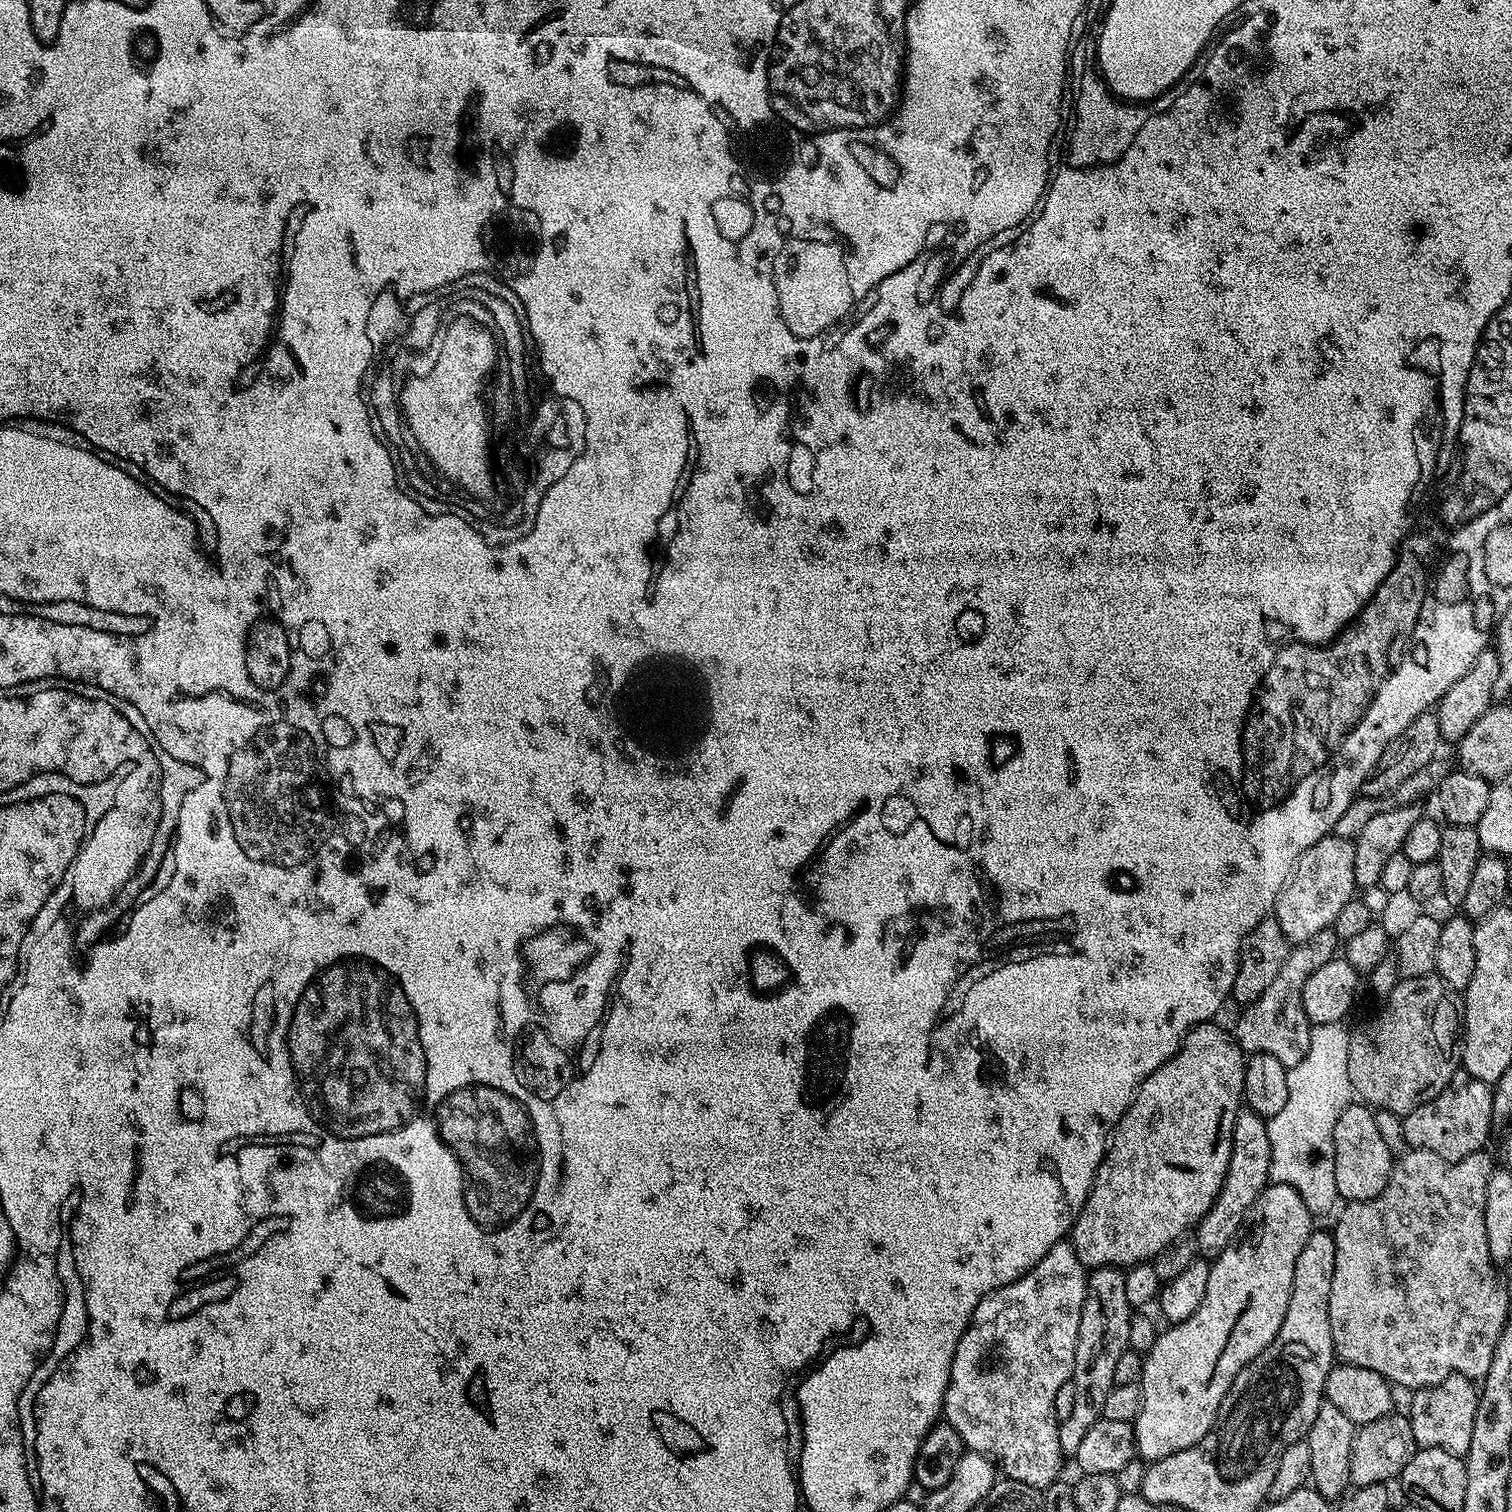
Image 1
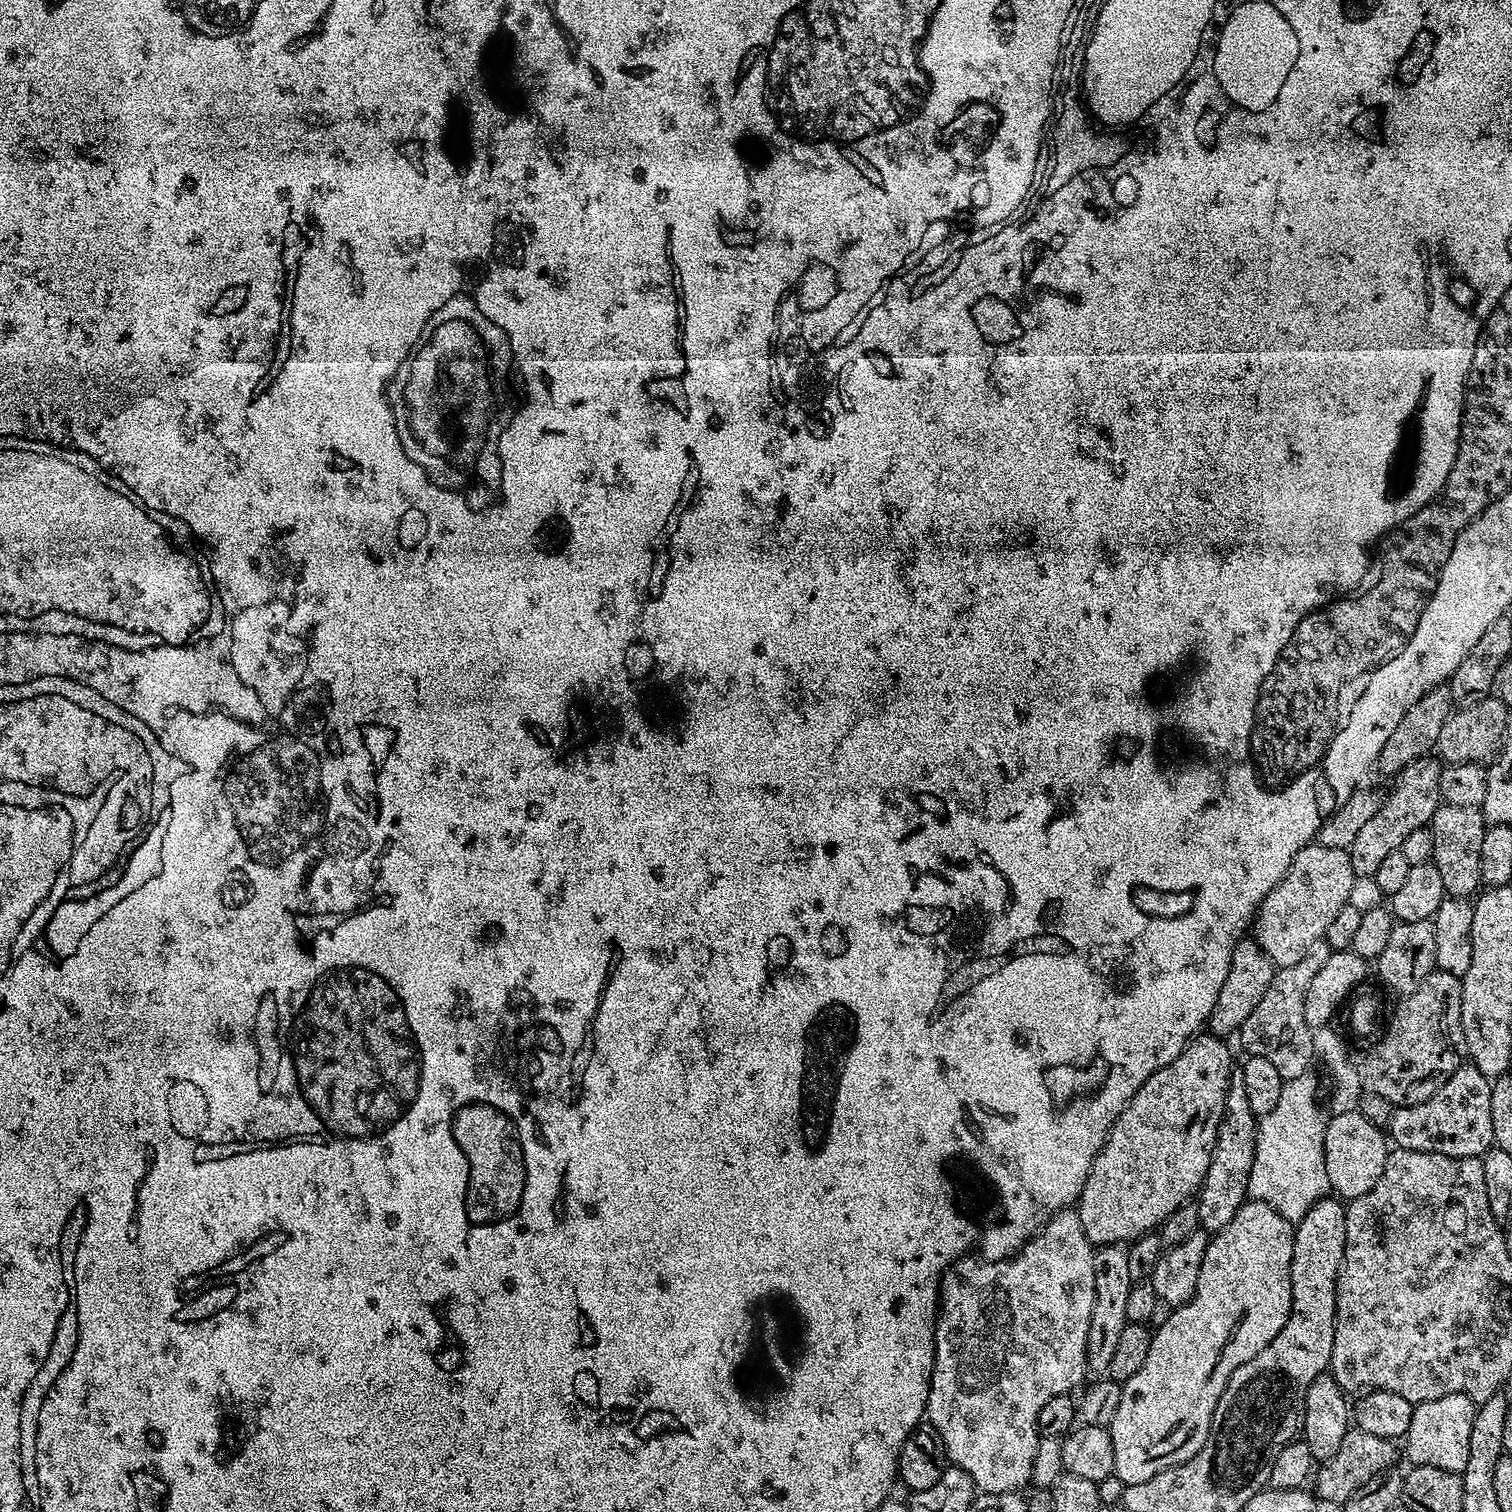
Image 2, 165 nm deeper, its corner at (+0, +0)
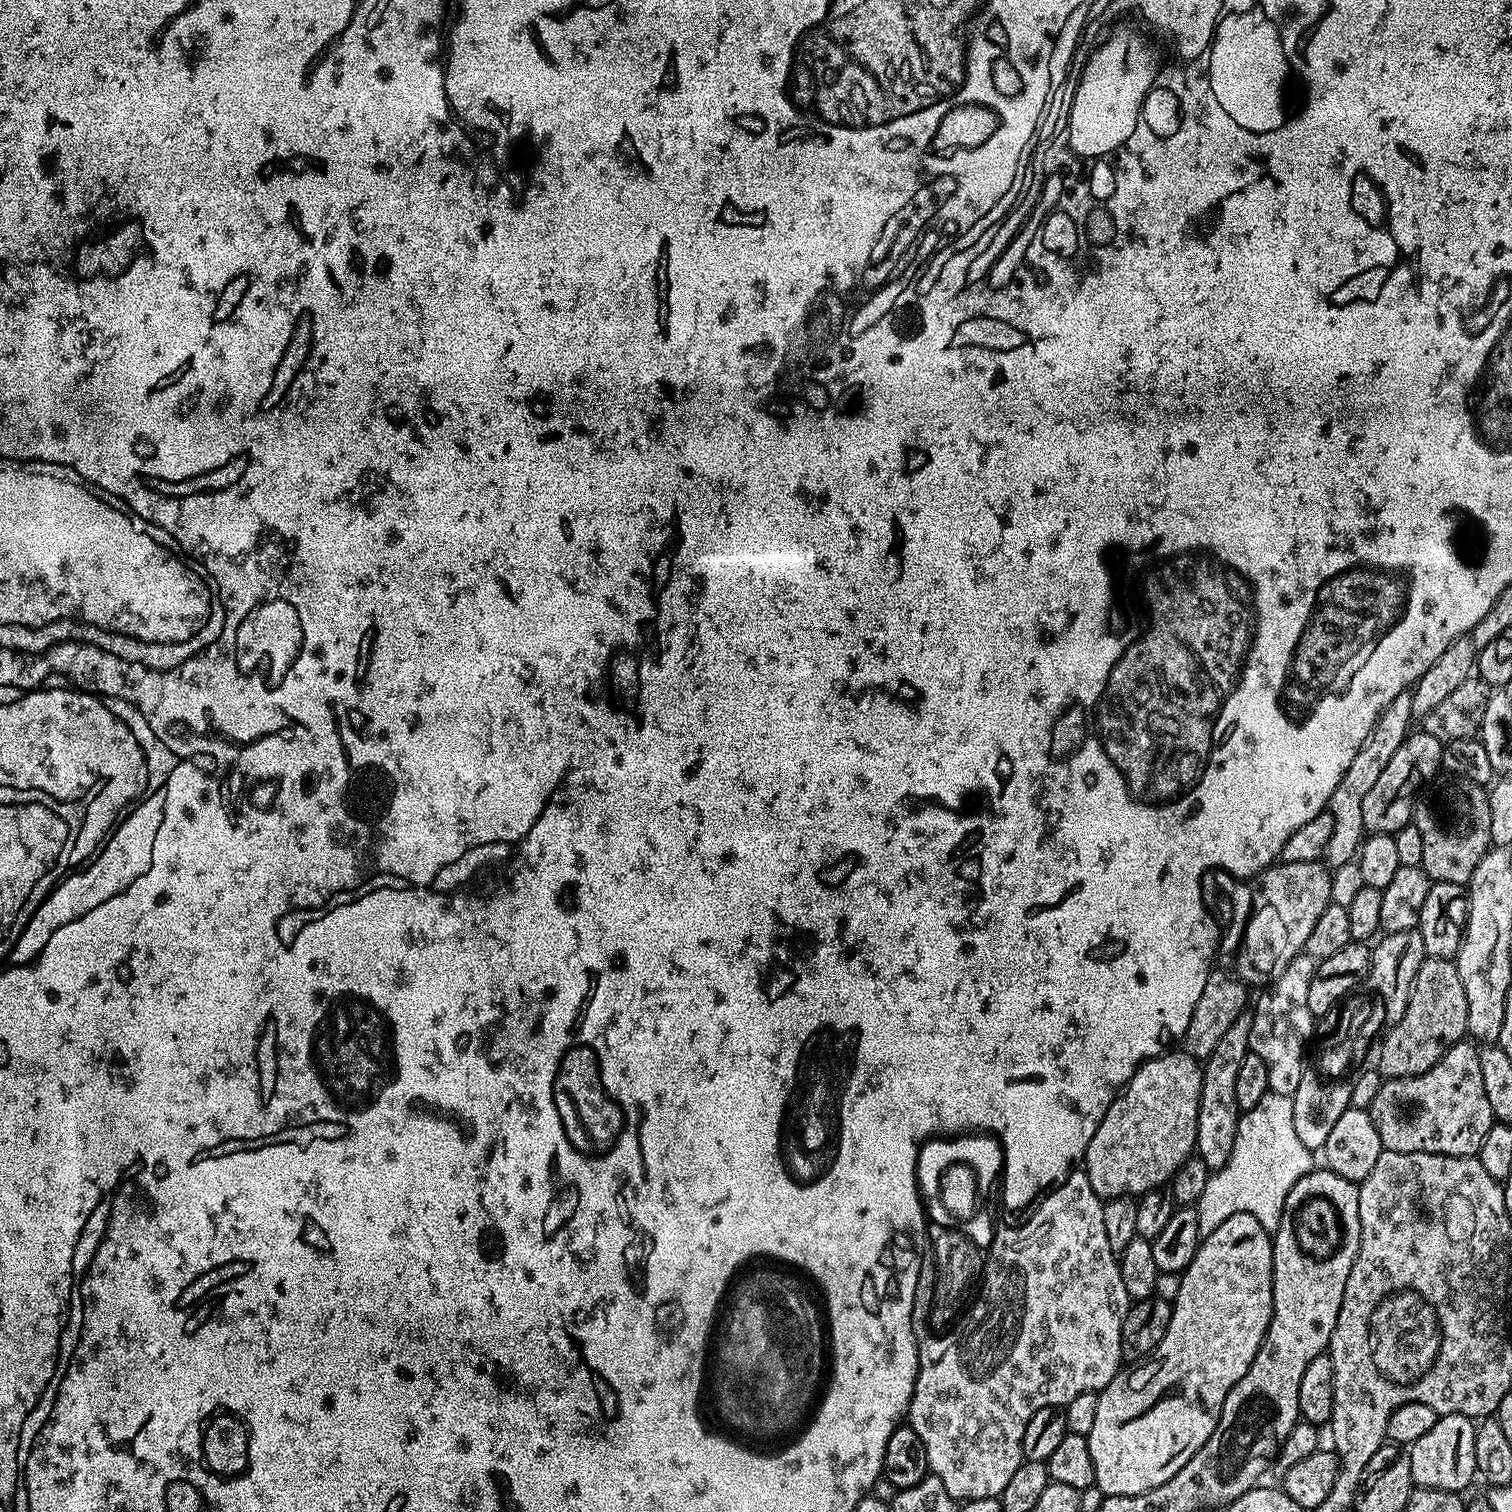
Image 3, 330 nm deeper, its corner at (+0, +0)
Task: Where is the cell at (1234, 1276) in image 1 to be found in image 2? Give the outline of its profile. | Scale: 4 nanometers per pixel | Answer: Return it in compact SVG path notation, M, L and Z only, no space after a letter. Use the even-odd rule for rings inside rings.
M1249 1199L1238 1210L1238 1214L1234 1214L1234 1218L1230 1218L1230 1226L1226 1226L1209 1239L1206 1246L1206 1258L1202 1258L1202 1270L1198 1274L1198 1286L1194 1298L1190 1298L1190 1302L1186 1302L1181 1308L1173 1310L1170 1318L1160 1328L1153 1331L1150 1354L1146 1356L1142 1370L1138 1370L1138 1374L1134 1374L1134 1378L1123 1381L1118 1402L1118 1414L1114 1414L1114 1422L1110 1426L1110 1431L1114 1442L1114 1466L1116 1467L1114 1475L1122 1478L1125 1486L1146 1482L1162 1470L1175 1468L1177 1464L1185 1464L1190 1457L1198 1454L1198 1450L1202 1450L1209 1434L1212 1433L1212 1419L1216 1413L1216 1407L1234 1374L1234 1370L1238 1370L1238 1366L1250 1362L1250 1358L1254 1358L1266 1345L1274 1342L1278 1330L1282 1330L1282 1326L1286 1326L1286 1318L1290 1318L1295 1237L1294 1225L1286 1218L1282 1218L1282 1214L1278 1214L1278 1210L1274 1210L1261 1200Z

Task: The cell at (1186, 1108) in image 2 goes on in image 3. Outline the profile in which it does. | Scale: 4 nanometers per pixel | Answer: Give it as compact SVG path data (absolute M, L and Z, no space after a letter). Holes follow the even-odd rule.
M1169 1050L1163 1056L1145 1060L1131 1076L1120 1095L1106 1110L1098 1130L1094 1130L1094 1138L1090 1138L1090 1146L1086 1146L1084 1151L1082 1170L1090 1178L1090 1186L1101 1201L1116 1200L1119 1196L1139 1198L1145 1192L1165 1187L1173 1174L1195 1153L1203 1077L1201 1061L1183 1050Z

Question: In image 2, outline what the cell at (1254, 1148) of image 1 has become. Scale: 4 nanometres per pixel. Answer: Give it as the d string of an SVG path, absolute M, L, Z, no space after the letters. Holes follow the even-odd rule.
M1239 1070L1233 1071L1228 1083L1224 1113L1218 1126L1214 1154L1210 1158L1210 1170L1206 1170L1206 1178L1198 1193L1200 1226L1209 1234L1218 1233L1226 1226L1230 1226L1230 1218L1234 1218L1234 1214L1238 1214L1238 1210L1249 1199L1248 1183L1254 1166L1257 1127L1258 1118L1254 1110L1250 1110L1242 1074Z

